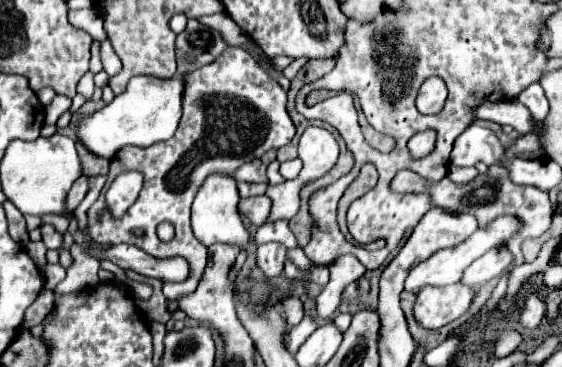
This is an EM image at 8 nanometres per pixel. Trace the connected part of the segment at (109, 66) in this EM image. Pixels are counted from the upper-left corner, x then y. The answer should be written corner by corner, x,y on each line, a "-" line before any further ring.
108,40
100,42
100,60
102,60
104,70
108,72
108,76
114,76
114,74
118,74
118,72
120,72
122,62
120,62
120,58
116,56
116,52
114,52
112,44
108,44

